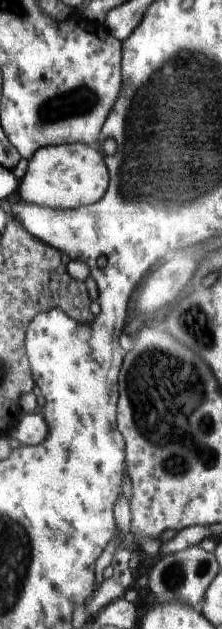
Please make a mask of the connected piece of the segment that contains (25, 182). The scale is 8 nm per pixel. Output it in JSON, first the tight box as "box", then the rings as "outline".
{"box":[17,144,110,210],"outline":[[[85,144],[52,145],[39,148],[32,155],[17,191],[25,203],[68,210],[98,203],[109,183],[110,173],[101,150]]]}

